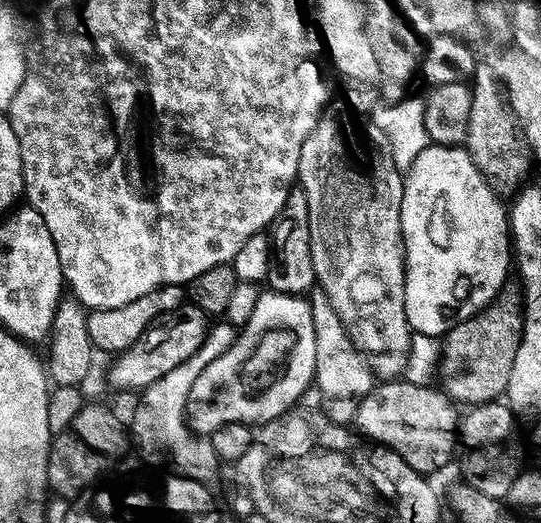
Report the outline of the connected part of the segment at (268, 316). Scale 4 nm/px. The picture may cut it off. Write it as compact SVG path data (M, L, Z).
M259 291L252 316L240 328L230 348L209 362L188 391L185 422L191 433L211 434L228 423L261 426L272 418L283 416L299 403L298 400L314 383L316 366L316 330L312 326L309 299L301 295Z

